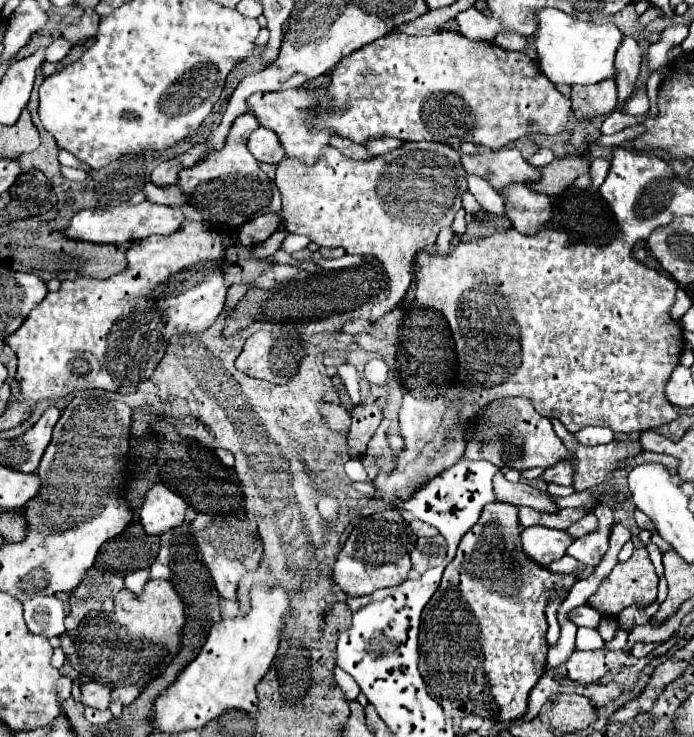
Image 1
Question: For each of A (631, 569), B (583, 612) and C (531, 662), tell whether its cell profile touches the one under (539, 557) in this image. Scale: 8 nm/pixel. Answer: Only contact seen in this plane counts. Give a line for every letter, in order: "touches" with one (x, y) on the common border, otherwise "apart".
A: apart
B: apart
C: touches (525, 554)

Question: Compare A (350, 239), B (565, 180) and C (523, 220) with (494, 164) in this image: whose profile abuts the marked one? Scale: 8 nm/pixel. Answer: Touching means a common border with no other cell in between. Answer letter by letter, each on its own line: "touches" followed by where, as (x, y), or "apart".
A: touches (461, 163)
B: touches (536, 179)
C: touches (510, 183)

